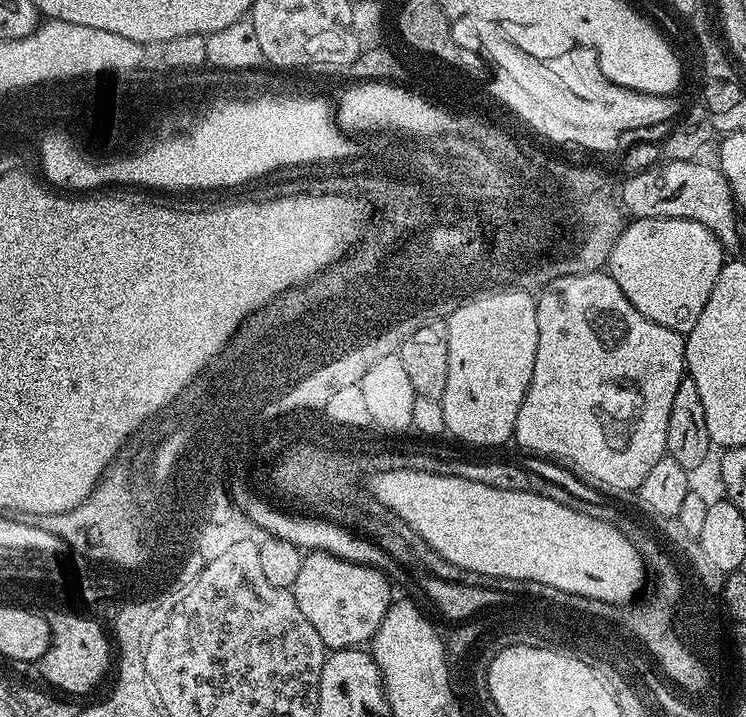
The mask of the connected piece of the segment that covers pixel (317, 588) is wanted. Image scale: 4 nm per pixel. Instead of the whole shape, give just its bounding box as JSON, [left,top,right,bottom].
[290,551,394,650]

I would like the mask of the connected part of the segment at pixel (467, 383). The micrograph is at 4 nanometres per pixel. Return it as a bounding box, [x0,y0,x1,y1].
[442,296,538,448]

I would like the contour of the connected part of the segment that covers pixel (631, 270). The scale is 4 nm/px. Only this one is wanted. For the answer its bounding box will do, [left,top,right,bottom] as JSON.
[608,216,726,334]

